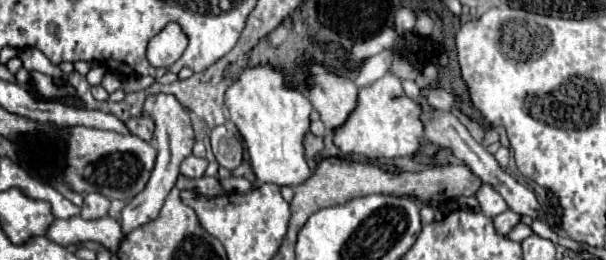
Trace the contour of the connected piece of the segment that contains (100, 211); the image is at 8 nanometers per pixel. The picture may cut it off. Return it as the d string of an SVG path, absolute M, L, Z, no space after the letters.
M88 193L84 197L84 205L82 205L80 217L82 219L100 219L100 217L104 217L108 213L108 209L110 209L110 201L104 195Z

